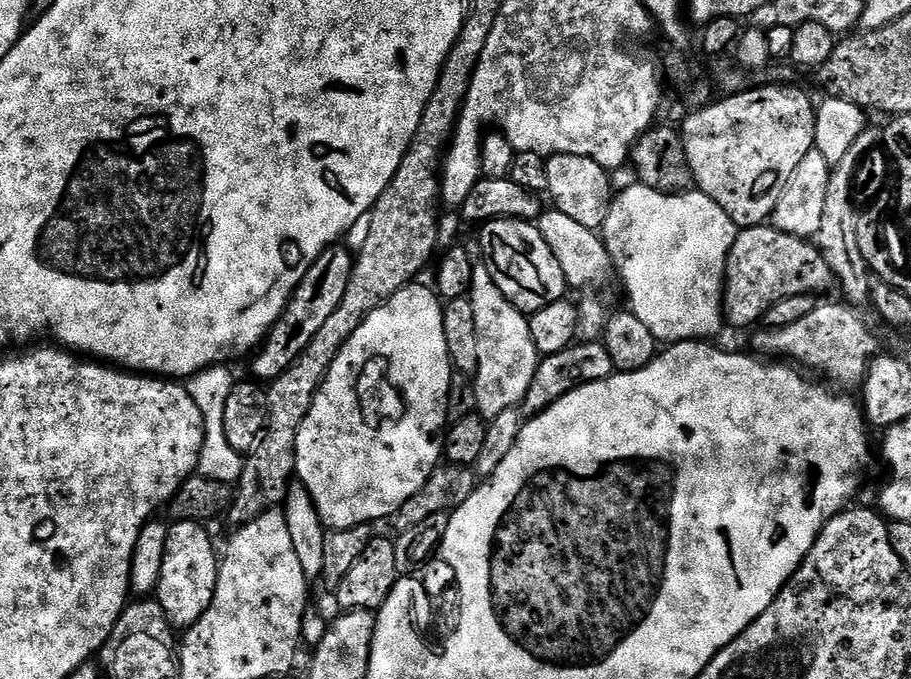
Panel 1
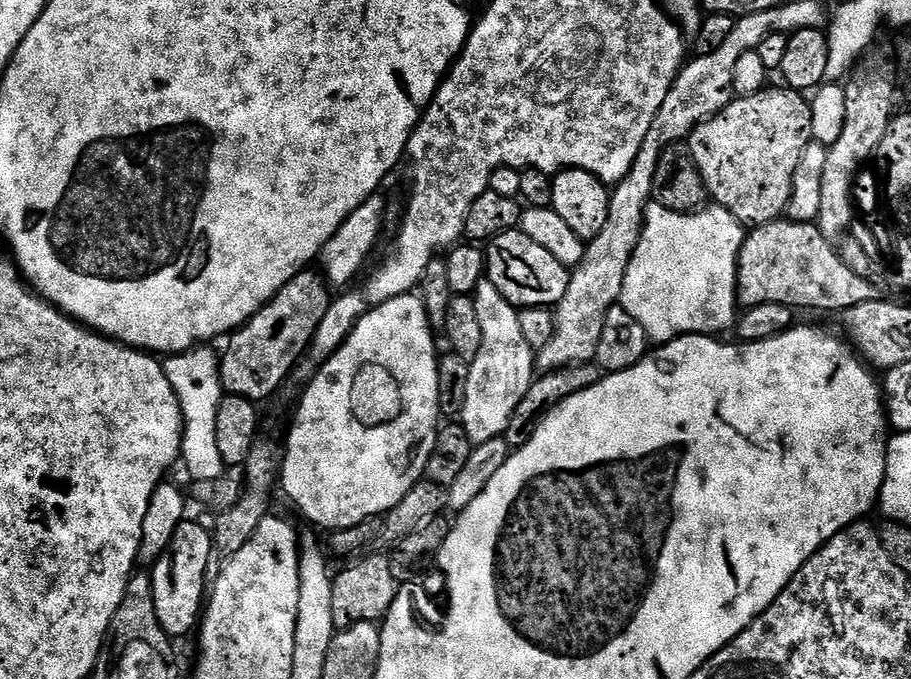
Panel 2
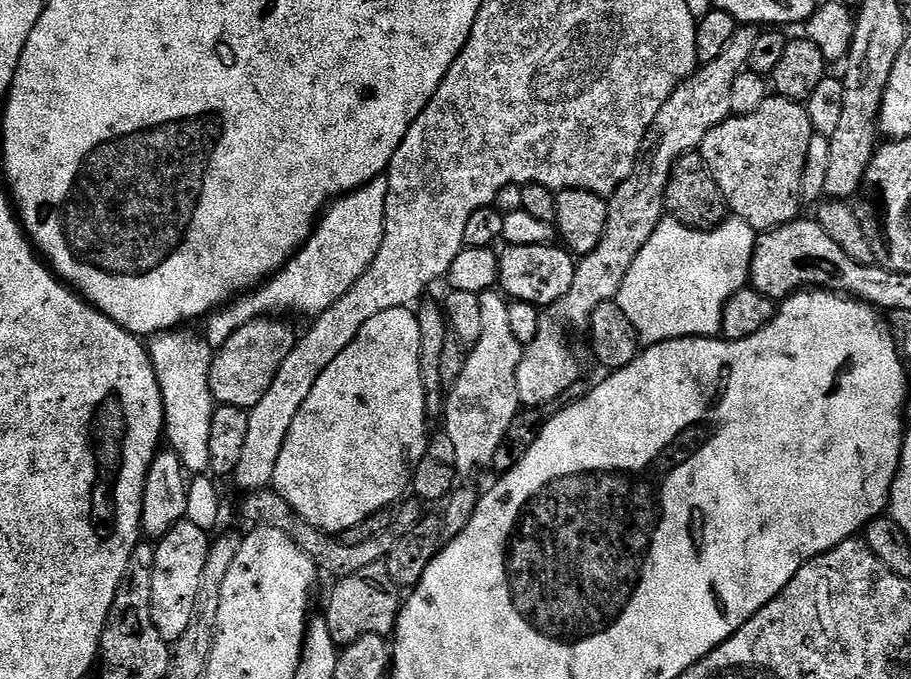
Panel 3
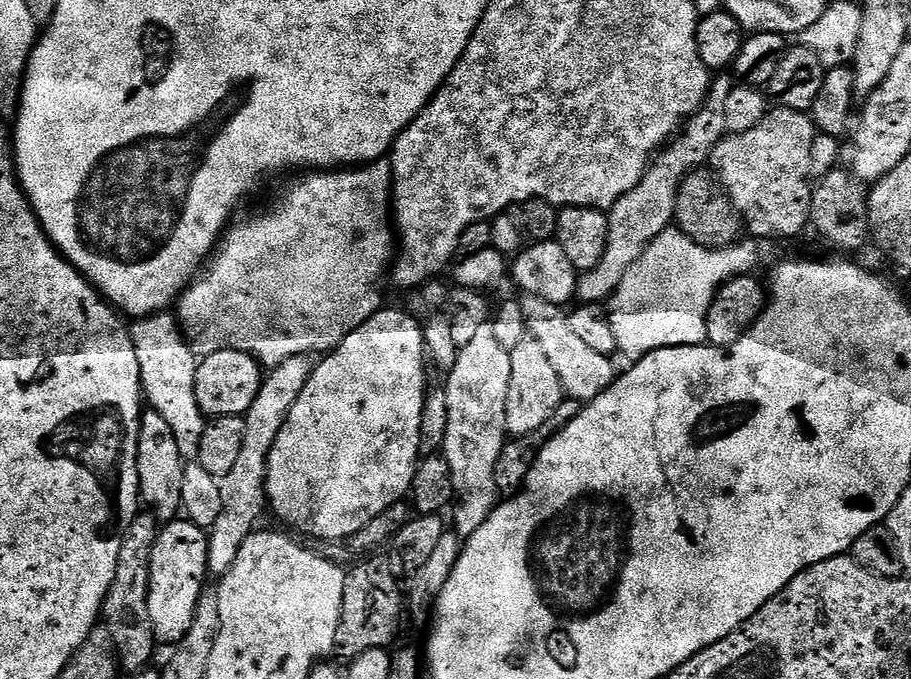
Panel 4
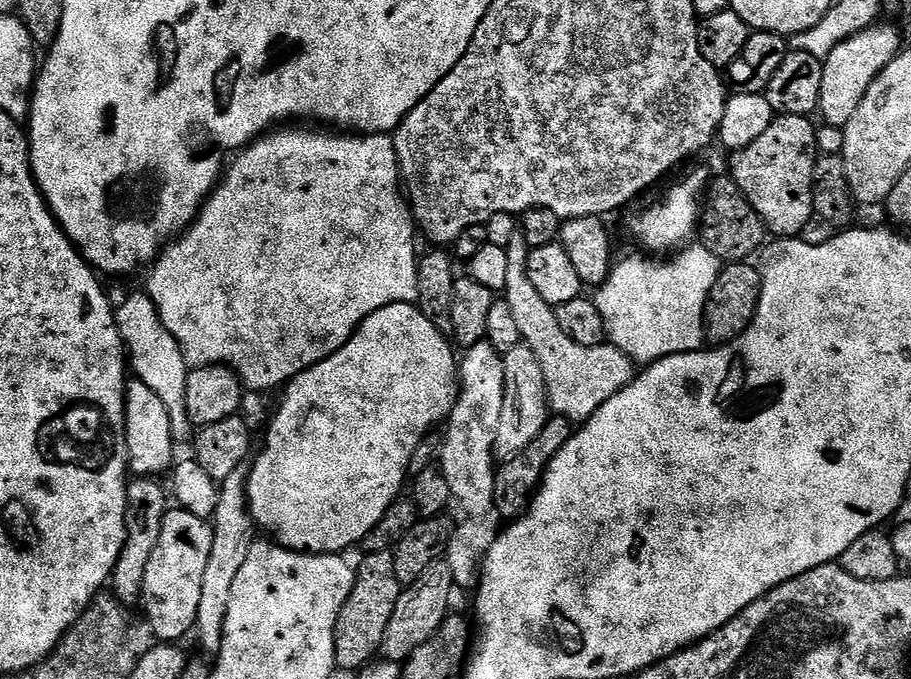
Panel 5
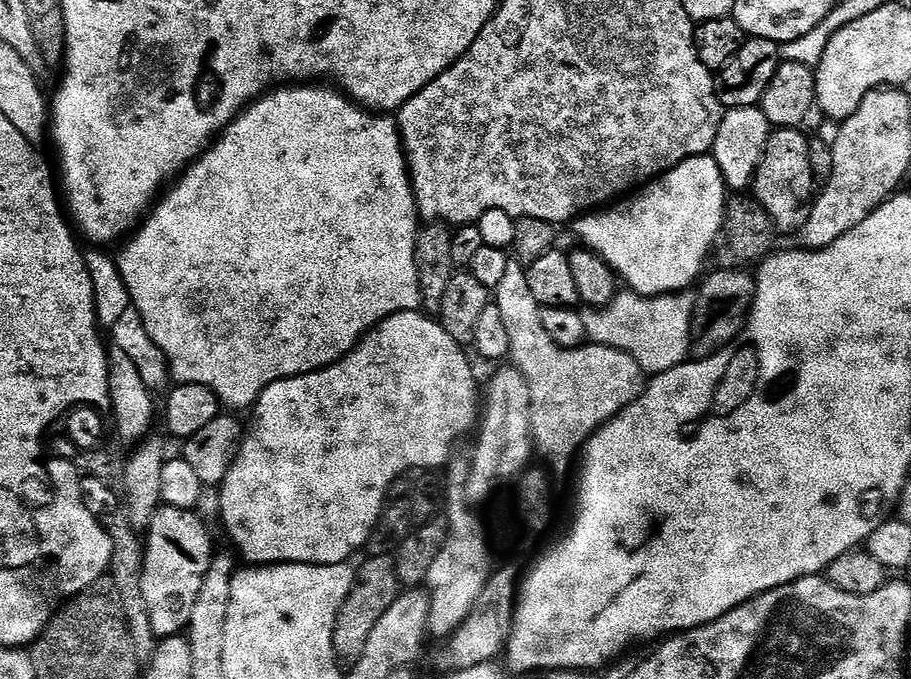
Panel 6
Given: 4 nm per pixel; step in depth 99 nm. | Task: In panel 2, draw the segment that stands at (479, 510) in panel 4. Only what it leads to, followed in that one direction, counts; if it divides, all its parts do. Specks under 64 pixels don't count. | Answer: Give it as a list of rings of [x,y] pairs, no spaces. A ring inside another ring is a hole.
[[[481,280],[474,299],[478,306],[478,322],[482,325],[482,350],[470,362],[470,378],[466,398],[458,417],[473,446],[503,436],[518,402],[526,398],[534,379],[534,349],[522,338],[522,322],[515,304],[500,293],[498,286]]]

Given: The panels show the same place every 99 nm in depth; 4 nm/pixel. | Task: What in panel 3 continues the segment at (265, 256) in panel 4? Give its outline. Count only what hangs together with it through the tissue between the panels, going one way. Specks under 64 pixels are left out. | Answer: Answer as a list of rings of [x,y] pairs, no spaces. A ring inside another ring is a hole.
[[[381,178],[378,180],[372,180],[368,184],[364,184],[356,192],[350,192],[346,196],[340,197],[339,200],[331,201],[330,207],[321,215],[317,225],[312,230],[312,237],[305,242],[301,248],[298,249],[295,256],[280,269],[279,272],[275,273],[271,278],[265,279],[264,283],[259,285],[255,290],[249,291],[247,294],[241,294],[231,302],[225,303],[224,307],[211,313],[207,317],[206,323],[208,323],[208,333],[206,333],[206,339],[208,345],[212,349],[218,349],[230,338],[230,334],[234,334],[234,330],[238,330],[242,326],[246,326],[250,321],[257,318],[272,318],[277,314],[288,314],[284,312],[301,312],[302,315],[308,316],[307,318],[315,318],[320,313],[326,311],[330,306],[334,306],[334,302],[338,302],[352,286],[354,282],[358,282],[358,278],[362,278],[362,274],[366,274],[366,270],[374,262],[374,258],[378,254],[378,250],[382,246],[382,238],[384,237],[384,219],[386,218],[386,194],[388,193],[388,181],[387,179]]]

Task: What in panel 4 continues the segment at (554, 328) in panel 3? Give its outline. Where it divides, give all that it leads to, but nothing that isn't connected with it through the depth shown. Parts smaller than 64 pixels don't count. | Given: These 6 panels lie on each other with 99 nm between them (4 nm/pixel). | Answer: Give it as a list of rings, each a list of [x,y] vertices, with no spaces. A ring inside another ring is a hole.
[[[720,74],[711,81],[708,98],[702,107],[688,119],[682,131],[656,153],[644,173],[642,182],[624,194],[608,213],[608,242],[602,262],[593,272],[585,272],[576,281],[575,299],[580,304],[598,304],[611,301],[622,278],[642,258],[642,254],[664,232],[673,227],[676,219],[676,203],[685,180],[711,161],[714,150],[725,138],[726,98],[730,98],[734,80],[731,75]],[[529,338],[522,341],[518,347],[511,349],[511,353],[510,394],[506,402],[506,426],[509,437],[523,438],[546,427],[550,418],[554,418],[558,406],[562,406],[566,393],[558,376],[558,370],[554,370],[553,363],[546,356],[546,350],[536,339]]]

